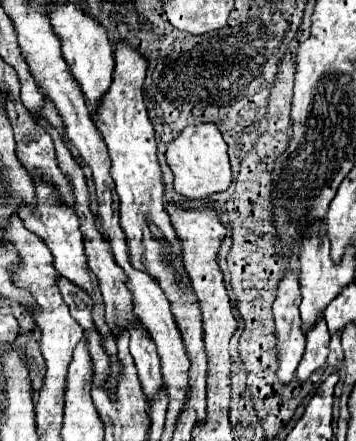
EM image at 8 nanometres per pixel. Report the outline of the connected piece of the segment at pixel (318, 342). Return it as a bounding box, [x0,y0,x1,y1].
[296,318,330,380]

